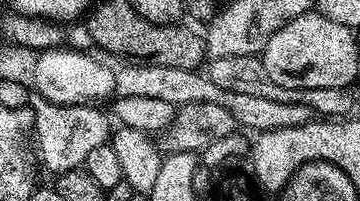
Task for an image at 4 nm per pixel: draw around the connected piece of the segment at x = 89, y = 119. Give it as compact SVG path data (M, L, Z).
M40 95L31 96L30 114L36 147L45 169L52 171L53 176L83 168L86 156L98 149L98 145L109 142L108 119L98 108L96 105L54 104Z

